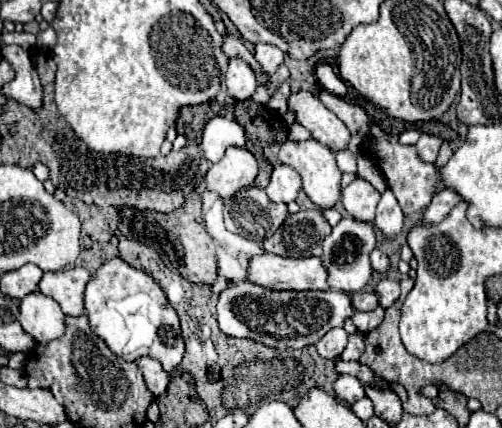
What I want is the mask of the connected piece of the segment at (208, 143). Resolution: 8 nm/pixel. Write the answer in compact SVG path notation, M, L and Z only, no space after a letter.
M213 116L203 128L203 154L209 162L217 162L223 158L227 146L245 146L245 130L235 120Z

